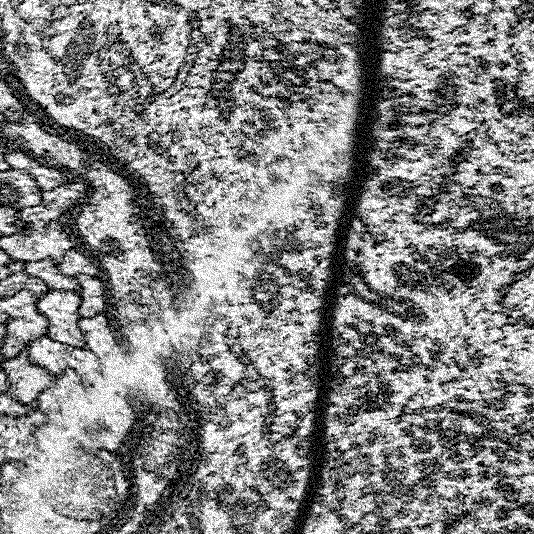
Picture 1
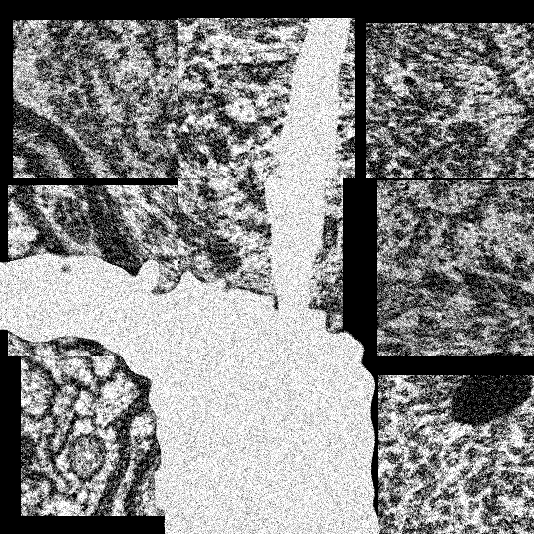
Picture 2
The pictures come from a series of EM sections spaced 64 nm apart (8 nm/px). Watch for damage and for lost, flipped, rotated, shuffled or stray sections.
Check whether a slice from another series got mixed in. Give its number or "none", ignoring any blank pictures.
none

